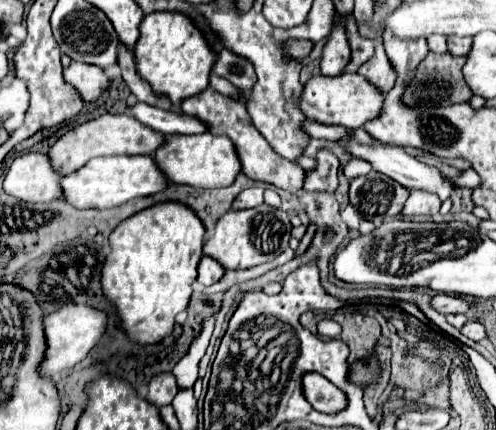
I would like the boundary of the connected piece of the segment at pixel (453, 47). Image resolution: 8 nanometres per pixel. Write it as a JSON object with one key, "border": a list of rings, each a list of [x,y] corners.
{"border":[[[448,38],[448,48],[452,56],[468,56],[470,48],[472,48],[472,38]]]}

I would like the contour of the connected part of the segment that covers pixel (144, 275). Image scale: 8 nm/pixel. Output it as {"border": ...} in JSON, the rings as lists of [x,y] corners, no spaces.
{"border":[[[156,204],[146,208],[128,220],[120,222],[110,234],[110,254],[102,266],[102,294],[114,306],[118,314],[118,324],[128,336],[142,336],[142,346],[152,346],[162,342],[174,330],[174,316],[182,312],[192,294],[192,284],[196,280],[196,268],[204,246],[204,226],[184,204]]]}

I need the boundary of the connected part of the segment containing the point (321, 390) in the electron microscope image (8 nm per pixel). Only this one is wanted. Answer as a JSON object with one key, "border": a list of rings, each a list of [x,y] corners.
{"border":[[[306,374],[302,380],[304,386],[304,396],[306,400],[318,410],[326,414],[334,414],[346,404],[344,392],[340,392],[334,384],[330,384],[324,376],[320,374]]]}

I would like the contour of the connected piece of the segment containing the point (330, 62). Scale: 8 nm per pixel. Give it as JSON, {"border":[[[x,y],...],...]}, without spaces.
{"border":[[[334,26],[330,38],[322,52],[322,74],[324,76],[340,76],[344,74],[346,64],[350,62],[350,46],[346,34],[340,26]]]}

